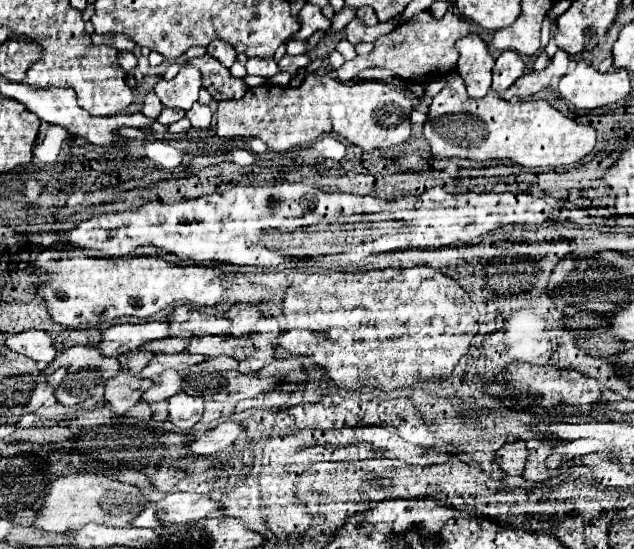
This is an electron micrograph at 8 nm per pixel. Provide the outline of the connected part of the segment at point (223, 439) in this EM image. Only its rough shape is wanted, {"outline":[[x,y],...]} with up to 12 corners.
{"outline":[[221,422],[203,437],[188,437],[189,448],[208,457],[231,446],[241,426]]}

